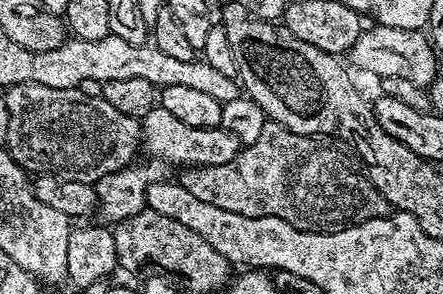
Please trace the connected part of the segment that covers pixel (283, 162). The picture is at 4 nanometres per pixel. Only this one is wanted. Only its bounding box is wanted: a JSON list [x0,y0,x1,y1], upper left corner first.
[178,122,390,232]

